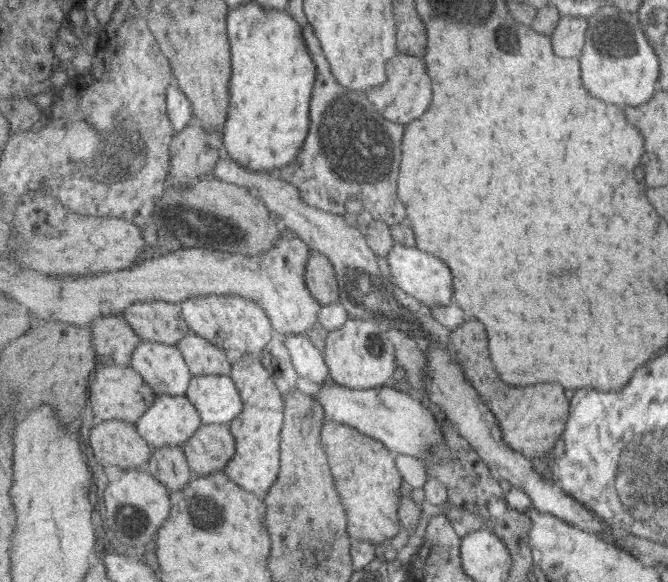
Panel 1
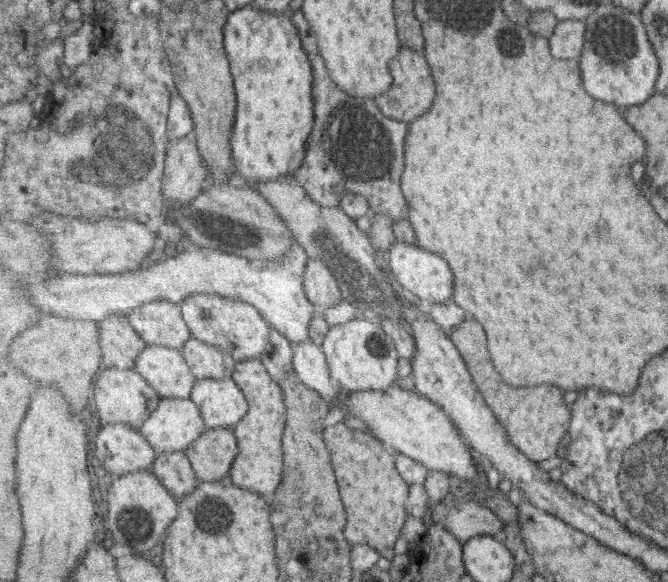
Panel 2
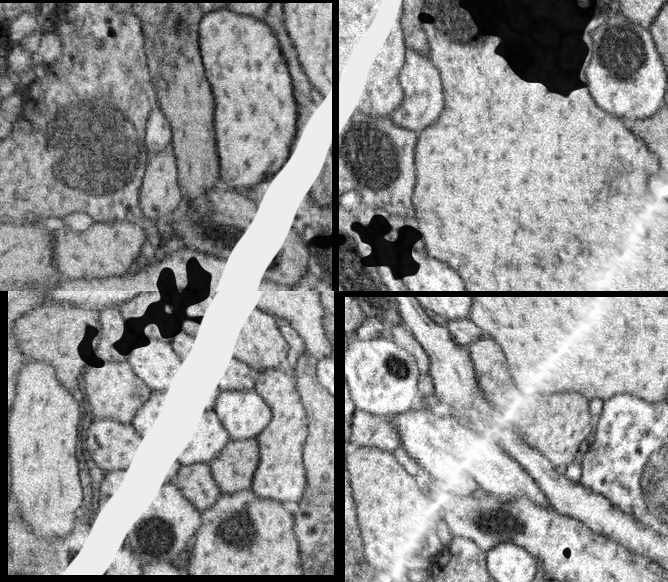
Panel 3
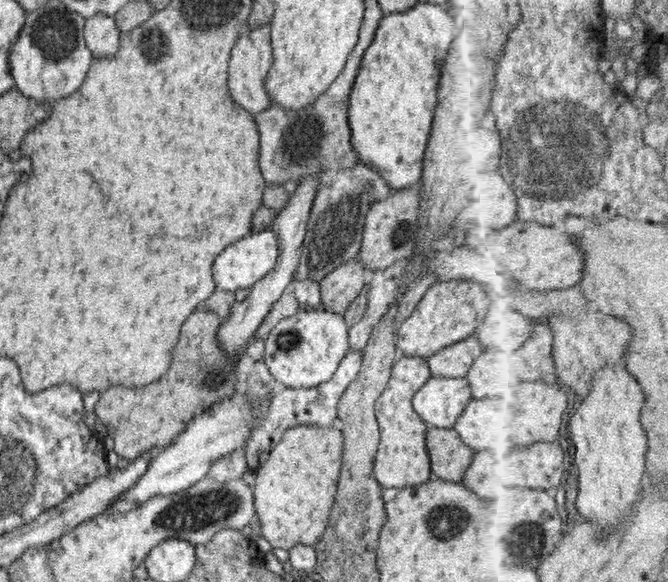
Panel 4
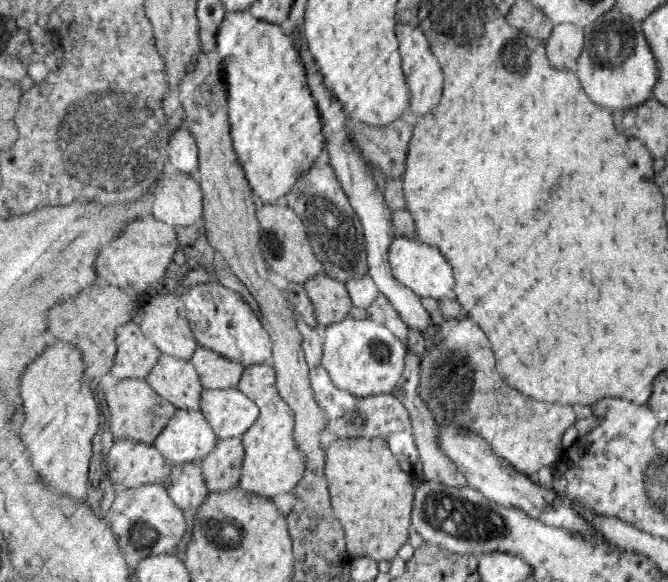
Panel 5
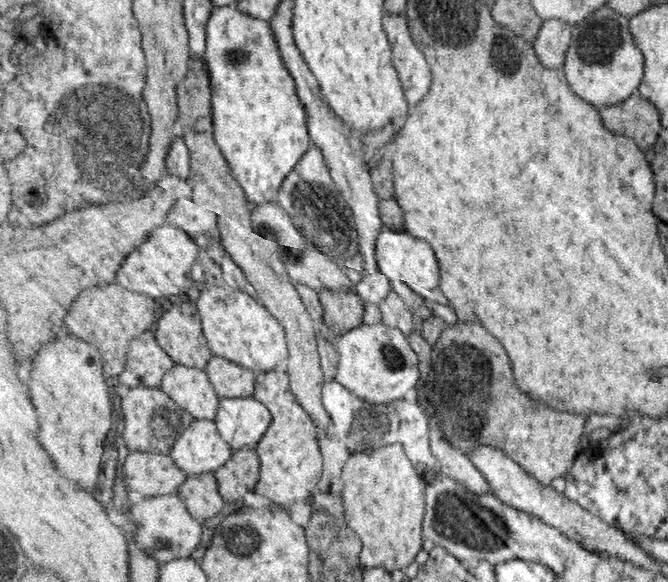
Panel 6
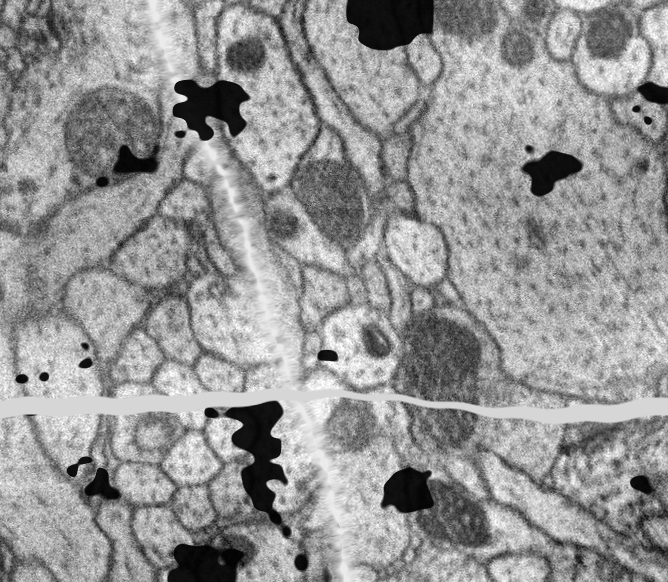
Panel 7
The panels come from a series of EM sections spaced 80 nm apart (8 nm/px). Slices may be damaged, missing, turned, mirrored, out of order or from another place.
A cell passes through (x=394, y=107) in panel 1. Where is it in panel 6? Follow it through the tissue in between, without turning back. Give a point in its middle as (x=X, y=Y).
(x=415, y=74)

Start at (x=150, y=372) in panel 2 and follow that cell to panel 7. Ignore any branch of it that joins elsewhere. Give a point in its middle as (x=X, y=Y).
(x=179, y=381)

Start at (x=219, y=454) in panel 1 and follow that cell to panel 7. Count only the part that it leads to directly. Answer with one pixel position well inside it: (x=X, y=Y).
(x=233, y=485)

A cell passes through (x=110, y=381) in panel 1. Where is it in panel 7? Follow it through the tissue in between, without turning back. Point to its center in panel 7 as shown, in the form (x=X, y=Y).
(x=143, y=431)

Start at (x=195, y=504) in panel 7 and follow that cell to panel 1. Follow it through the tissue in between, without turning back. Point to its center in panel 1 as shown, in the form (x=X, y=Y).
(x=170, y=466)

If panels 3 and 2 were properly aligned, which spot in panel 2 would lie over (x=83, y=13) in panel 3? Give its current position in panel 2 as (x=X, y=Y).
(x=105, y=13)

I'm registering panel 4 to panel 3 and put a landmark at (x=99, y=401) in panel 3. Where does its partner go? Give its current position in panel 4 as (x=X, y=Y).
(x=555, y=419)

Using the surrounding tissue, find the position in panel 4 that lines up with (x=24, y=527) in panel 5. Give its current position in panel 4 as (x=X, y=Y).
(x=643, y=535)

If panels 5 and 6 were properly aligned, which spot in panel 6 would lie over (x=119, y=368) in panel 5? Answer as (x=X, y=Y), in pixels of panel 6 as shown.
(x=132, y=374)

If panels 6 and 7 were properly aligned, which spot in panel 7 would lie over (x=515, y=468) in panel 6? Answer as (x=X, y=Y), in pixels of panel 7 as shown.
(x=500, y=461)

